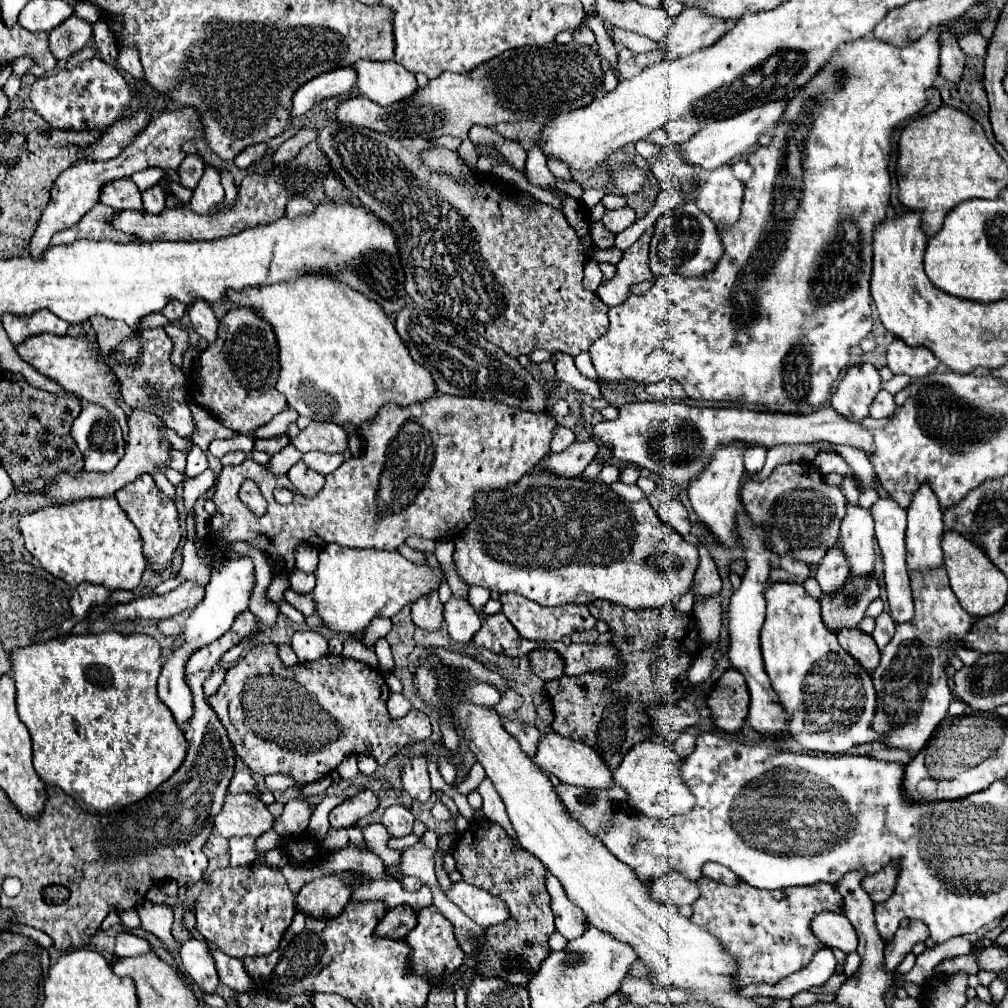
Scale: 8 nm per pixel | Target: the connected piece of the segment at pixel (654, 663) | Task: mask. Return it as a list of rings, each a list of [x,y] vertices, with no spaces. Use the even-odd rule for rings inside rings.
[[[676,600],[668,602],[668,606],[662,606],[660,610],[624,610],[624,606],[612,606],[612,602],[592,602],[588,604],[588,608],[590,608],[590,614],[596,616],[596,620],[602,620],[610,626],[612,644],[620,648],[622,666],[618,674],[588,672],[580,676],[562,676],[558,680],[546,682],[544,688],[554,710],[552,730],[556,734],[564,734],[572,740],[580,740],[592,746],[600,754],[600,758],[614,770],[634,744],[644,742],[654,734],[652,722],[646,716],[646,710],[654,708],[656,704],[676,706],[680,698],[692,692],[688,670],[700,652],[700,632],[694,626],[694,618],[678,612]]]

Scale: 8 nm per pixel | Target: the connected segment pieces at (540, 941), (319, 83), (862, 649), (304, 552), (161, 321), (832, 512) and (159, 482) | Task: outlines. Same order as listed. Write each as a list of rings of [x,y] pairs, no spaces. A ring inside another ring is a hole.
[[[490,820],[470,824],[468,830],[458,836],[452,856],[464,880],[494,896],[500,896],[510,910],[508,922],[486,930],[480,946],[484,960],[478,962],[476,970],[484,976],[498,976],[514,986],[526,986],[540,968],[542,960],[548,956],[548,936],[554,932],[554,914],[544,888],[544,864],[540,864],[540,860],[530,852],[514,848],[504,828]]]
[[[340,68],[332,70],[328,74],[320,74],[318,78],[308,80],[304,86],[296,90],[292,96],[292,116],[302,116],[310,110],[310,106],[334,98],[340,94],[348,94],[348,90],[356,84],[356,72],[352,68]]]
[[[840,630],[838,634],[840,646],[860,662],[868,672],[874,672],[874,668],[880,664],[880,650],[872,636],[860,632],[860,630]]]
[[[298,546],[296,550],[296,568],[304,572],[314,572],[318,564],[318,548],[312,546]]]
[[[161,312],[153,313],[150,314],[150,316],[142,318],[142,324],[148,326],[148,328],[156,328],[158,326],[164,327],[169,323],[169,320]]]
[[[782,464],[764,482],[744,482],[742,502],[746,514],[768,530],[772,552],[794,556],[806,564],[818,564],[828,548],[840,542],[840,522],[844,520],[846,498],[840,486],[824,482],[814,464]],[[812,510],[812,514],[808,512]]]
[[[160,466],[156,472],[152,472],[152,478],[154,478],[156,486],[158,486],[172,502],[176,502],[176,486],[172,486],[172,484],[168,482],[168,478],[166,478],[166,474],[164,474],[164,466]]]

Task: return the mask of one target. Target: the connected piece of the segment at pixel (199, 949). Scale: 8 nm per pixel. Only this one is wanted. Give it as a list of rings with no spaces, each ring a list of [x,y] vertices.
[[[190,938],[188,942],[184,942],[180,954],[184,970],[190,974],[190,978],[210,994],[218,984],[218,972],[208,942]]]

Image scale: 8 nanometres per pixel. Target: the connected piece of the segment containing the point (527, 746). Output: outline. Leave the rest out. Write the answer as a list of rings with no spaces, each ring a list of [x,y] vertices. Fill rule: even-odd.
[[[506,722],[504,724],[506,732],[510,736],[514,736],[520,744],[520,748],[524,750],[524,754],[528,754],[530,758],[536,754],[536,746],[540,740],[540,730],[534,724],[524,724],[524,722]]]

